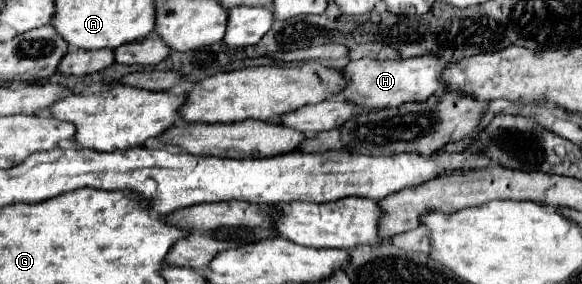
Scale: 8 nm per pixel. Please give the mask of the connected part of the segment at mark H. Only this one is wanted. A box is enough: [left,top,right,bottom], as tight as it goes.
[342,53,446,109]

